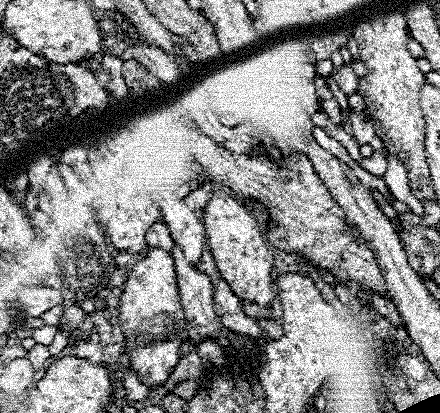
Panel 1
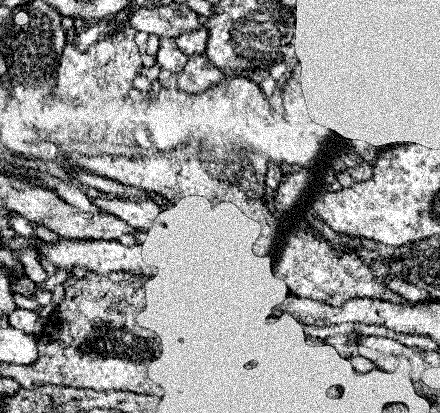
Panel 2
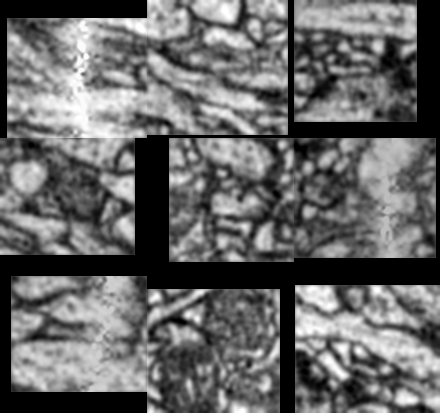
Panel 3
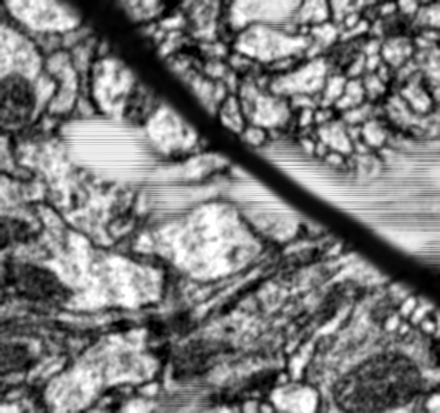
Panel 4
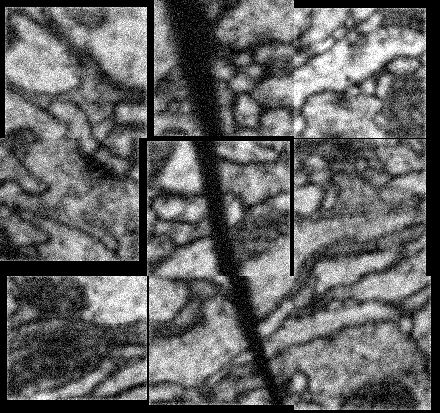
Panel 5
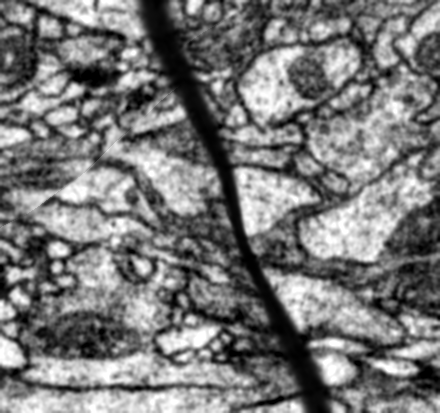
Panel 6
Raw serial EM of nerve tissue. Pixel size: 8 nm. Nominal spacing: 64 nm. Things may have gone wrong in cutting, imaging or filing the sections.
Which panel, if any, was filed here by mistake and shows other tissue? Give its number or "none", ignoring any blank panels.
none

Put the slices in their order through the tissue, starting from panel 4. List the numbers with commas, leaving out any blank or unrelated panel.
4, 6, 5, 2, 1, 3

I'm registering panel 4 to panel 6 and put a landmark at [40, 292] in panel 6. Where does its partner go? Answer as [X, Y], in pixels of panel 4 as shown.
[425, 325]

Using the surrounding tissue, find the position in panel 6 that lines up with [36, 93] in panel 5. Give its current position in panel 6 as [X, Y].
[424, 0]

